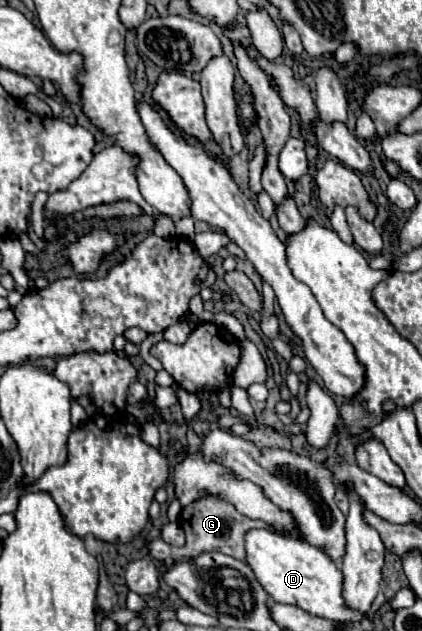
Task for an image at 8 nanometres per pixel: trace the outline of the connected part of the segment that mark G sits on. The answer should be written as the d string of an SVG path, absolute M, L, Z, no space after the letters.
M203 496L203 500L195 500L195 504L187 504L181 512L179 526L185 530L187 544L183 548L175 548L175 546L165 544L163 540L155 540L149 546L149 552L155 560L187 562L203 552L223 552L243 562L245 560L245 534L249 530L263 528L263 530L275 532L275 528L271 528L271 524L263 524L263 520L251 520L251 518L241 516L241 512L233 504L227 504L227 500L219 500L219 496Z

